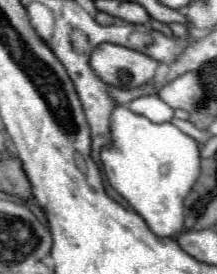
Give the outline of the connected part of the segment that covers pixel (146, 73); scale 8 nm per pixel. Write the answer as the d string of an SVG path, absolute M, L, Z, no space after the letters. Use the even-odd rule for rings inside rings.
M103 43L95 47L93 55L89 57L89 65L103 83L111 87L135 89L153 79L159 63L139 51L113 43ZM121 71L123 71L123 83L121 83Z

